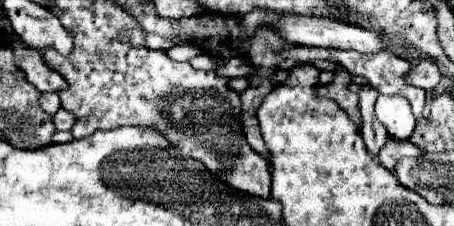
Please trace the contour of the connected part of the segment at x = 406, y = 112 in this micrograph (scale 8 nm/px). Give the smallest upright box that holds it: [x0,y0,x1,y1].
[376,95,416,140]

